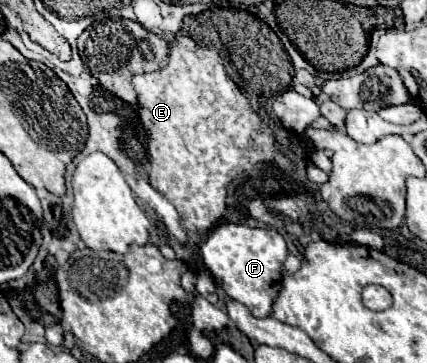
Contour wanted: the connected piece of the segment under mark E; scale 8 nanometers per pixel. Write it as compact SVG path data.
M181 34L171 42L169 64L163 70L133 76L133 86L138 96L139 118L151 136L147 146L151 156L149 184L175 206L187 232L203 234L217 226L225 213L227 184L233 178L241 176L247 168L267 160L273 160L285 170L293 168L291 160L277 150L273 132L269 128L263 128L247 98L239 92L235 82L227 78L221 56L215 50L197 46L187 34Z

